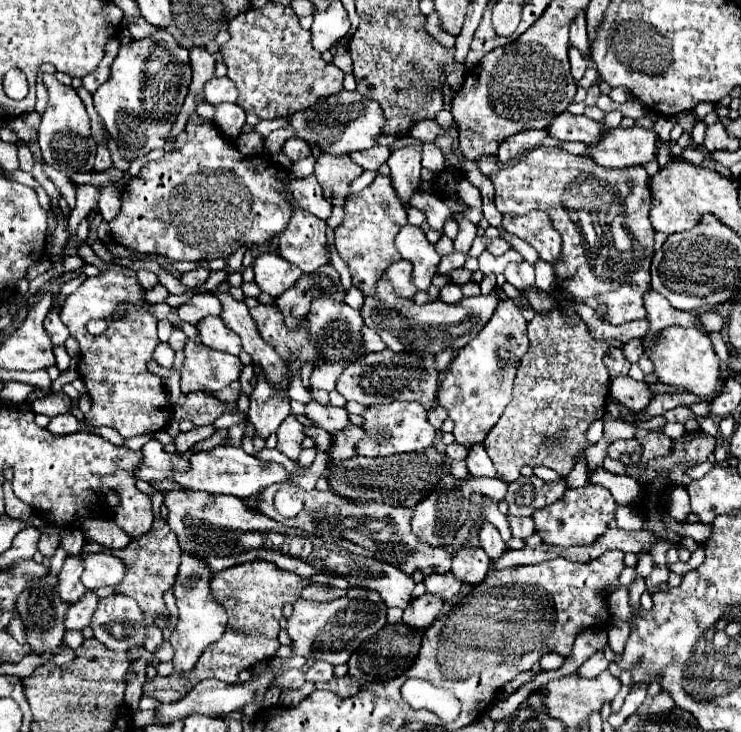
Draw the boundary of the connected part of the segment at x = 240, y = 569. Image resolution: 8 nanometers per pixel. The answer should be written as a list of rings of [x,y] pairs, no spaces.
[[[261,559],[235,565],[231,569],[225,569],[223,573],[213,575],[211,593],[215,601],[229,611],[229,625],[221,641],[209,645],[205,655],[205,663],[213,661],[215,657],[215,663],[221,665],[221,671],[201,671],[201,679],[215,677],[219,681],[235,683],[237,675],[243,669],[273,659],[277,649],[281,647],[277,635],[279,635],[279,621],[283,619],[283,605],[299,601],[303,589],[305,585],[301,577],[291,575],[279,569],[275,563],[261,561]]]

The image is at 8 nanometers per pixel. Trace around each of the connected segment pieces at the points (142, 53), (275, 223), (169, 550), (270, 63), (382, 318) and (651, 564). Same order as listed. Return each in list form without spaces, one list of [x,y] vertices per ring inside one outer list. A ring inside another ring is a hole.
[[[159,29],[155,35],[145,39],[135,39],[131,47],[121,47],[119,55],[111,65],[111,77],[103,83],[95,95],[93,103],[111,139],[119,141],[119,151],[129,155],[145,155],[151,149],[159,149],[165,145],[173,123],[169,115],[173,115],[175,105],[183,105],[187,95],[187,85],[191,83],[191,65],[189,51],[179,47],[177,41],[165,31]],[[161,105],[173,105],[169,111],[163,111]]]
[[[193,115],[187,123],[187,143],[181,147],[181,149],[175,149],[171,153],[165,153],[159,161],[151,161],[147,163],[137,177],[131,177],[131,181],[127,183],[127,187],[123,189],[121,193],[121,213],[109,223],[111,227],[111,237],[115,243],[123,243],[127,245],[129,249],[133,251],[139,251],[139,253],[157,253],[157,255],[163,255],[163,257],[169,257],[173,261],[211,261],[211,259],[217,259],[217,257],[231,257],[231,253],[237,251],[237,247],[241,245],[261,245],[261,243],[267,243],[271,241],[273,237],[277,237],[289,223],[291,219],[291,213],[295,209],[305,209],[309,213],[313,213],[315,217],[319,219],[329,219],[331,217],[331,203],[323,197],[323,191],[319,189],[319,183],[315,179],[315,175],[309,175],[305,179],[293,179],[291,185],[285,185],[279,175],[277,175],[277,169],[269,163],[269,159],[265,159],[265,155],[243,155],[237,151],[237,147],[233,147],[233,143],[229,143],[221,133],[219,129],[213,125],[213,121],[207,121],[207,119],[201,119],[199,115]]]
[[[153,493],[151,499],[153,499],[155,521],[153,521],[153,527],[147,531],[147,535],[141,535],[137,539],[131,539],[131,543],[125,549],[105,549],[105,547],[97,545],[95,541],[89,541],[89,543],[83,545],[83,553],[103,551],[103,553],[109,553],[109,555],[119,557],[127,565],[127,571],[125,571],[123,581],[119,585],[115,585],[115,593],[117,595],[133,597],[139,603],[139,607],[143,611],[143,625],[145,627],[153,625],[153,619],[157,615],[169,615],[169,611],[167,611],[167,607],[163,603],[163,593],[169,587],[173,587],[173,583],[177,579],[179,563],[181,563],[181,549],[177,545],[177,537],[175,537],[175,533],[171,533],[167,521],[159,513],[159,507],[163,505],[163,495],[161,493]]]
[[[267,1],[263,7],[249,5],[247,11],[229,21],[229,33],[231,39],[221,45],[219,51],[227,63],[227,77],[237,85],[237,105],[245,113],[255,113],[259,119],[289,117],[291,113],[311,107],[317,99],[343,91],[343,71],[333,63],[327,63],[321,53],[313,49],[311,33],[301,29],[299,17],[293,13],[291,5],[281,5],[277,1]]]
[[[381,277],[377,283],[377,293],[375,297],[367,297],[363,305],[363,321],[369,329],[373,329],[383,343],[395,351],[395,353],[427,353],[427,355],[437,355],[445,349],[459,351],[465,347],[467,341],[483,329],[483,325],[491,319],[499,305],[499,295],[497,291],[491,291],[489,295],[477,295],[477,297],[465,297],[463,303],[449,305],[443,301],[433,301],[425,305],[415,305],[409,299],[395,297],[395,291],[391,285]]]
[[[647,551],[647,553],[641,553],[639,555],[639,563],[637,563],[637,573],[641,575],[641,577],[647,577],[653,569],[655,569],[655,561],[653,561],[653,555]]]

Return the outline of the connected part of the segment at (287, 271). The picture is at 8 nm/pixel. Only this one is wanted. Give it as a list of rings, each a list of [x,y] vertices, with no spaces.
[[[261,253],[253,265],[255,283],[261,291],[269,293],[271,297],[279,297],[287,289],[291,289],[305,273],[279,257],[277,253]]]

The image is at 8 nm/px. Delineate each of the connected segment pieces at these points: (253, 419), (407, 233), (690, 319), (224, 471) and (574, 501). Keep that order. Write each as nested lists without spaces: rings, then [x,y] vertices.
[[[257,367],[255,373],[259,377],[259,383],[251,393],[247,421],[255,427],[257,437],[267,439],[279,429],[281,421],[291,413],[291,407],[283,405],[283,401],[275,397],[275,389],[271,389],[271,383],[265,381],[263,373]]]
[[[405,225],[397,233],[395,245],[401,257],[413,265],[411,277],[417,291],[427,291],[431,287],[431,277],[435,275],[437,265],[441,261],[439,253],[435,251],[435,245],[431,245],[425,239],[421,227],[413,227],[413,225]]]
[[[649,289],[649,291],[643,295],[643,301],[645,301],[645,309],[647,309],[647,321],[649,321],[649,331],[647,331],[647,335],[641,339],[645,351],[643,351],[641,359],[639,359],[639,367],[643,369],[643,373],[651,373],[651,369],[653,369],[653,365],[651,365],[651,361],[649,361],[649,357],[647,357],[647,343],[655,343],[655,339],[661,337],[659,333],[663,333],[665,329],[669,329],[669,327],[673,327],[673,325],[679,325],[679,327],[693,327],[693,329],[697,329],[699,333],[711,335],[711,331],[703,327],[703,323],[701,323],[701,319],[699,319],[697,313],[673,309],[673,307],[669,305],[669,301],[667,301],[661,293]]]
[[[219,445],[211,451],[199,451],[191,459],[191,469],[187,473],[175,475],[175,483],[189,487],[189,489],[199,489],[207,493],[225,493],[225,495],[235,495],[241,499],[247,499],[251,495],[257,495],[261,489],[281,483],[281,481],[291,481],[291,475],[285,471],[283,465],[273,463],[273,461],[259,461],[253,455],[247,455],[241,447],[229,447],[229,445]]]
[[[585,485],[579,489],[567,489],[565,495],[539,511],[535,511],[533,519],[537,525],[537,533],[549,545],[569,547],[569,545],[589,545],[595,537],[607,531],[607,523],[615,515],[615,499],[613,495],[601,485]]]

